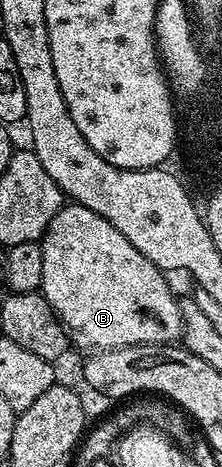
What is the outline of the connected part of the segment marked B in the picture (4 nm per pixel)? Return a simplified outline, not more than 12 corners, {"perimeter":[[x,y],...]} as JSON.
{"perimeter":[[66,204],[42,284],[84,352],[183,335],[165,271]]}

